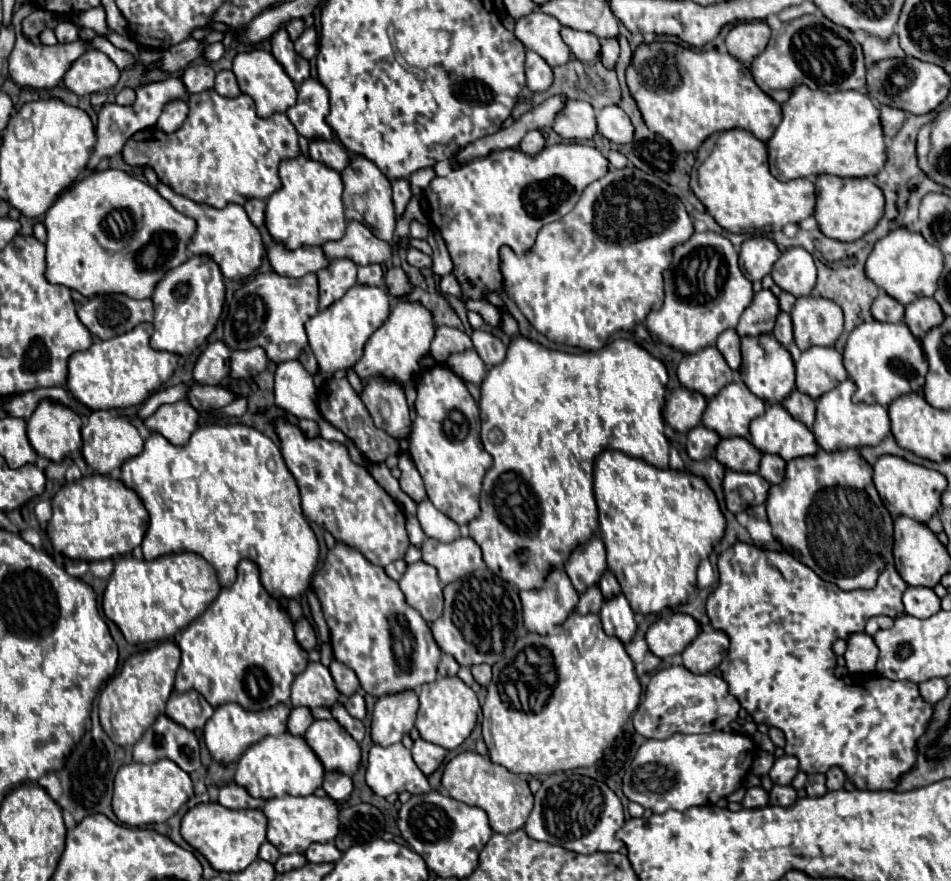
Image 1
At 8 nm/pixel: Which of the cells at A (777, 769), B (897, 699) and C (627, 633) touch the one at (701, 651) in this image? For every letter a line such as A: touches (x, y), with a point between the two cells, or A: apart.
A: apart
B: touches (729, 644)
C: apart

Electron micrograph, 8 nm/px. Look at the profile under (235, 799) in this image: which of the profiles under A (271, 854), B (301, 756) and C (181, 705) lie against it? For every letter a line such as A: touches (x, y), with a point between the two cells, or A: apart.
A: apart
B: touches (247, 791)
C: apart

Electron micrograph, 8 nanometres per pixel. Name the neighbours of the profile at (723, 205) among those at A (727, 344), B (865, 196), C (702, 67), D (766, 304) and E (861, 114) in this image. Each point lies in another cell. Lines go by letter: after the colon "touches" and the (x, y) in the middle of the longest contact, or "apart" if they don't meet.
A: apart
B: touches (815, 197)
C: touches (738, 128)
D: apart
E: touches (775, 176)

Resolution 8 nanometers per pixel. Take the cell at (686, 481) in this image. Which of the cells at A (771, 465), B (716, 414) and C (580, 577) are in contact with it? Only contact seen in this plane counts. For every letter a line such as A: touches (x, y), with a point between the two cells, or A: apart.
A: apart
B: apart
C: touches (605, 551)

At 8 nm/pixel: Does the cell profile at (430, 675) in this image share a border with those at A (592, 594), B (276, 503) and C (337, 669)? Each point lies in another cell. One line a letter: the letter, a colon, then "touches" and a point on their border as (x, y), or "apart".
A: apart
B: touches (311, 578)
C: touches (353, 671)

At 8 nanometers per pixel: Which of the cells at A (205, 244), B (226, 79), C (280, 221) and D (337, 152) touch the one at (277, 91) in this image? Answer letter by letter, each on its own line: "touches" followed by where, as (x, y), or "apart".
A: apart
B: touches (236, 80)
C: apart
D: apart

